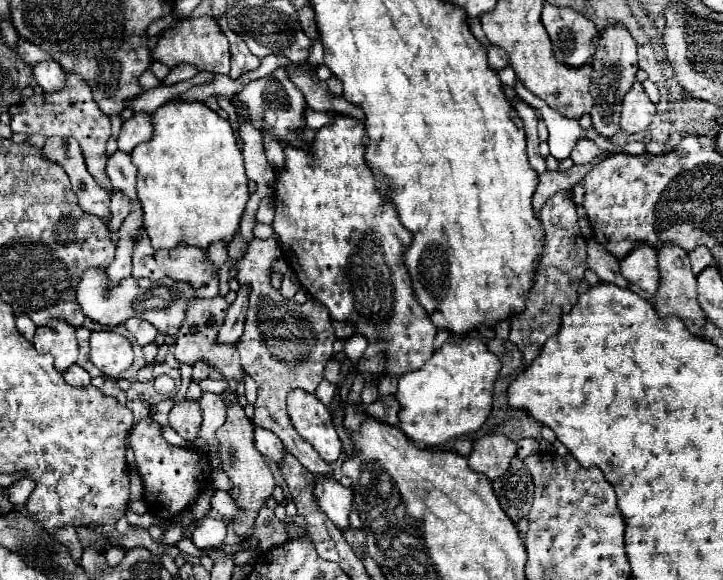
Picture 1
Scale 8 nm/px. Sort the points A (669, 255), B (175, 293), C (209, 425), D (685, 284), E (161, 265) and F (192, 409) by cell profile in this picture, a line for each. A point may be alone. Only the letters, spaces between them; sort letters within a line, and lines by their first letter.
A D
B
C
E
F

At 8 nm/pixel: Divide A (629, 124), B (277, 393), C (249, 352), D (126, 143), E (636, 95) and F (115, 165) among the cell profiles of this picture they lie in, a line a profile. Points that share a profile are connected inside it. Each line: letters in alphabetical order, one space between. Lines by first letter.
A E
B C
D
F

